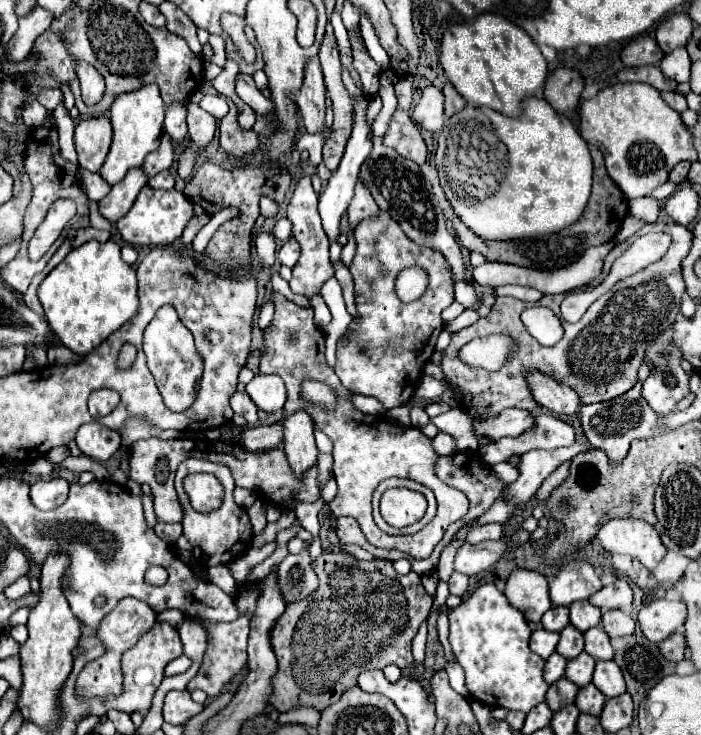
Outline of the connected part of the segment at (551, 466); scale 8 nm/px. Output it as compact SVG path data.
M575 442L575 444L571 444L571 446L557 448L557 450L531 450L531 452L525 452L525 454L521 456L521 464L519 464L519 478L503 490L501 498L495 500L493 506L491 506L485 514L481 514L481 516L477 518L477 524L489 524L489 522L507 524L521 508L525 508L525 504L527 504L527 502L535 496L535 492L539 490L541 482L543 482L553 470L557 470L565 460L571 460L573 456L577 456L577 454L581 454L581 452L587 452L587 450L591 450L591 444L589 444L589 442L585 442L585 444L583 444L583 442Z

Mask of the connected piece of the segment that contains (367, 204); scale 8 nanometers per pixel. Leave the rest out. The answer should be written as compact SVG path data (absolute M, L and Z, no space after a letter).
M359 180L357 186L355 186L355 196L353 196L353 200L351 200L351 204L349 204L349 210L347 210L351 230L353 230L353 228L359 224L359 220L363 220L365 216L377 214L377 210L379 210L377 202L373 200L373 196L371 196L371 192L365 188L365 184Z

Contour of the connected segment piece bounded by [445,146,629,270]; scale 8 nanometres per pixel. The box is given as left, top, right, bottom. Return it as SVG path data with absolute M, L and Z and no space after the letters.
M589 148L591 156L593 156L593 194L591 200L581 216L581 220L577 220L575 224L571 224L569 228L557 232L557 234L549 234L543 238L533 238L533 240L511 240L511 242L489 242L489 240L479 240L479 236L475 236L471 230L465 228L465 224L453 214L453 210L447 206L447 218L451 220L461 246L467 248L469 252L481 252L485 254L485 258L489 262L505 262L505 264L517 264L517 266L527 266L527 268L535 268L535 270L557 270L557 268L565 268L567 264L573 264L581 258L581 254L591 248L591 246L601 246L609 240L613 240L613 236L617 234L617 230L621 228L625 216L629 214L629 204L625 194L619 190L619 186L609 178L609 174L605 172L605 164L603 164L603 154L597 148Z

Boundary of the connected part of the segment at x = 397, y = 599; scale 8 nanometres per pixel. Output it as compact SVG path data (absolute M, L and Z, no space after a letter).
M323 551L311 564L319 580L317 592L307 600L289 604L271 632L273 650L279 660L279 672L273 678L275 692L271 706L279 712L289 712L301 706L313 706L323 712L327 706L337 702L343 692L357 686L357 676L361 672L375 668L383 670L387 664L395 664L401 670L413 666L411 642L433 604L433 598L425 592L421 578L415 572L401 576L387 560L365 562L341 552Z

